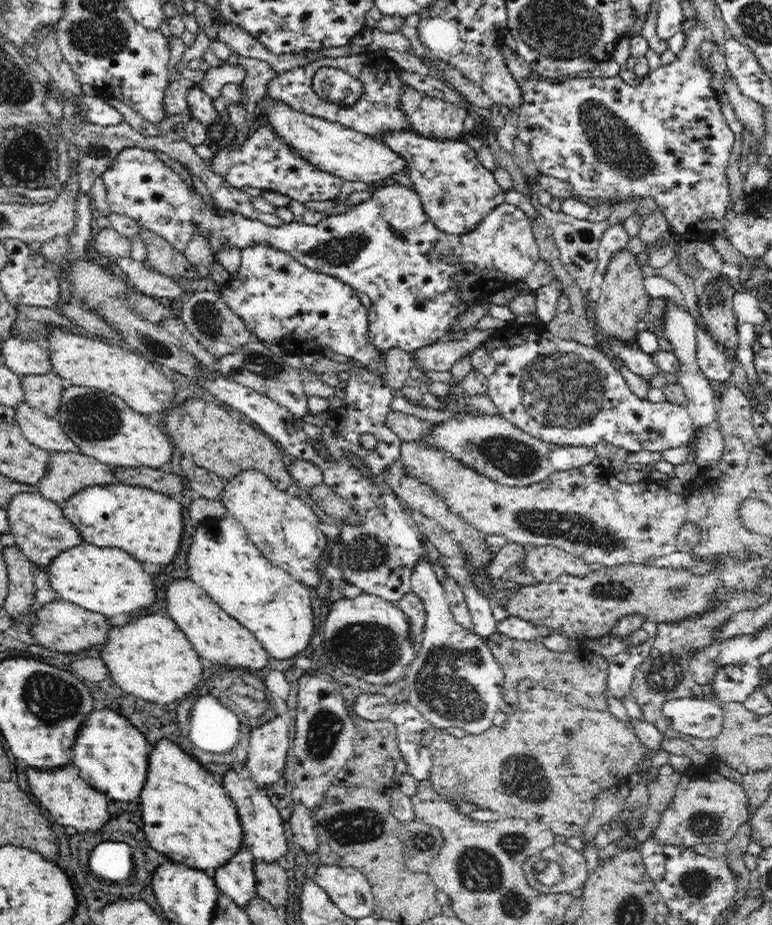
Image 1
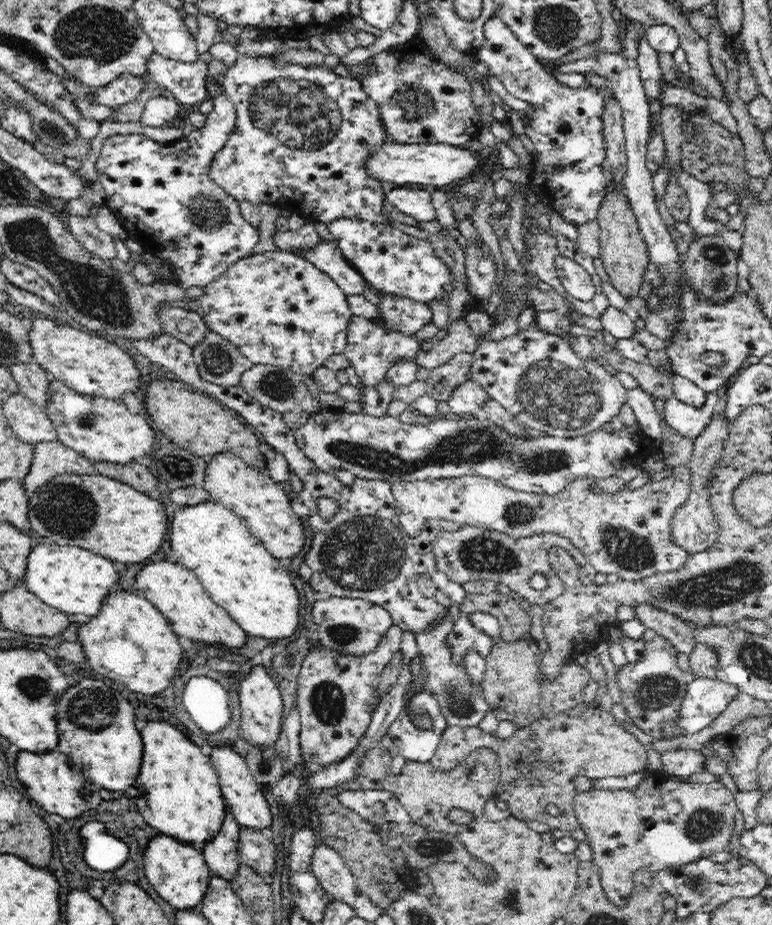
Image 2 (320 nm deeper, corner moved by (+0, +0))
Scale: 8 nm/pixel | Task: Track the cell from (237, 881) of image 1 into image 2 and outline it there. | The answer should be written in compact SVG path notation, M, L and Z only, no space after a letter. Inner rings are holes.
M228 812L221 833L201 850L213 874L228 882L232 882L238 876L240 865L242 865L239 859L241 829Z

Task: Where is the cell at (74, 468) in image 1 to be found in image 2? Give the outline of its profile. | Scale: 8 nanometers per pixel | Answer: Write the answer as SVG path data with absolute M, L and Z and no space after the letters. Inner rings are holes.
M59 440L33 445L32 466L23 480L28 492L38 490L57 476L94 475L97 470L92 460L64 446Z

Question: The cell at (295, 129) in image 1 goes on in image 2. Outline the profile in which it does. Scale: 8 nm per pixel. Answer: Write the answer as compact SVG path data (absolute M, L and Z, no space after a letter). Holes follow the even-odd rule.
M387 141L378 146L366 160L364 170L372 180L390 182L404 187L407 184L442 187L460 181L479 165L478 154L469 147L452 147L446 144L401 144Z

